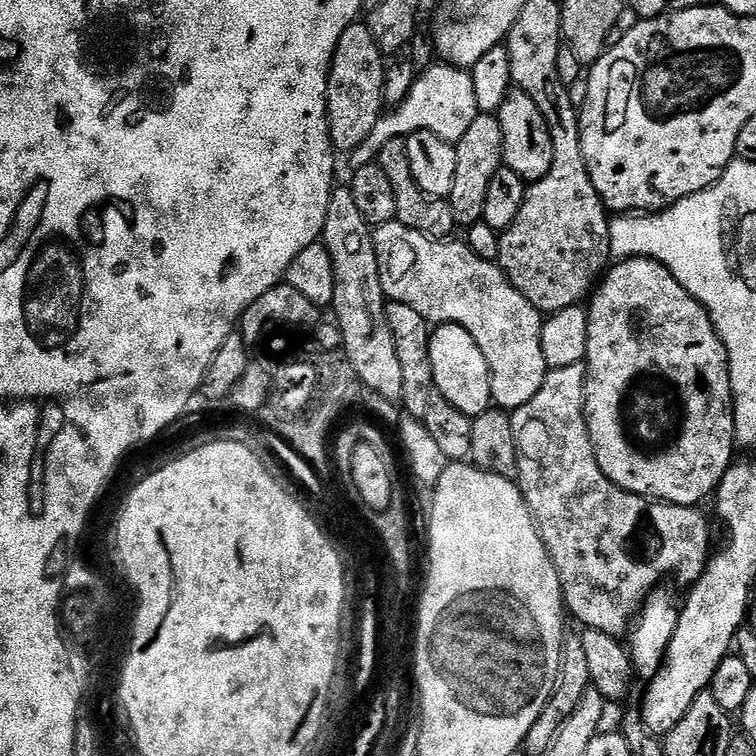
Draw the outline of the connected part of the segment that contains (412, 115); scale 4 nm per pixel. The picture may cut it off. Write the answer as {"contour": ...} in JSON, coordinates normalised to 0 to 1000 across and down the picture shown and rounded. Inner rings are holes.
{"contour":[[[577,82],[552,102],[542,124],[528,142],[515,151],[504,152],[489,183],[484,183],[484,188],[475,198],[464,202],[464,221],[472,224],[499,216],[505,193],[511,188],[538,183],[550,175],[579,177],[579,183],[594,188],[606,187],[611,183],[611,177],[616,177],[616,172],[622,172],[622,161],[627,161],[631,151],[623,94]]]}

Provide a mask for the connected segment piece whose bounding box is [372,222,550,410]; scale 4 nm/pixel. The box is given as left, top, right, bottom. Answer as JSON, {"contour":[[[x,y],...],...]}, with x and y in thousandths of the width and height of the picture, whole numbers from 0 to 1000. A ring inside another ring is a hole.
{"contour":[[[528,294],[504,296],[493,306],[492,319],[500,336],[500,357],[505,368],[508,389],[513,397],[537,399],[537,405],[553,410],[567,430],[604,429],[632,452],[632,463],[638,463],[638,474],[643,474],[643,484],[651,501],[651,533],[661,542],[681,542],[696,537],[712,516],[717,516],[717,505],[724,500],[728,488],[722,484],[722,474],[717,474],[717,415],[690,389],[685,389],[667,360],[652,345],[632,341],[618,321],[598,323],[586,317],[570,317],[567,312],[553,310],[553,304],[542,304]]]}

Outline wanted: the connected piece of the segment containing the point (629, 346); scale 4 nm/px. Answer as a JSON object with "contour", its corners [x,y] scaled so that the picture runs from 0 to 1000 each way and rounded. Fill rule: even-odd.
{"contour":[[[839,341],[811,348],[795,369],[786,390],[782,393],[778,409],[778,446],[775,447],[775,468],[772,475],[778,488],[778,499],[772,507],[775,532],[772,546],[778,554],[780,585],[786,590],[786,601],[796,627],[808,640],[817,642],[823,648],[836,651],[840,656],[851,656],[854,661],[876,667],[896,667],[897,669],[930,668],[930,661],[943,655],[952,643],[952,634],[960,622],[971,612],[968,593],[975,591],[974,554],[968,546],[968,512],[966,511],[966,489],[963,488],[963,470],[958,454],[950,447],[944,431],[937,419],[937,411],[923,401],[868,344]]]}

